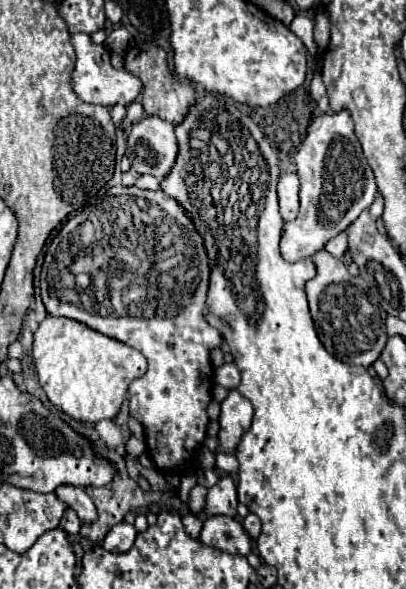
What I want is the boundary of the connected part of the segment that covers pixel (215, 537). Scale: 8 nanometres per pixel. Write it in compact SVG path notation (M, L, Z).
M208 517L204 521L200 541L230 555L248 555L252 551L250 537L246 535L244 527L238 523L238 519L230 517Z

